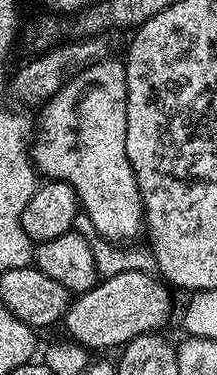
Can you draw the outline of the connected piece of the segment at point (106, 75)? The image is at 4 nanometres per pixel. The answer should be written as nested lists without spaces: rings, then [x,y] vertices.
[[[107,56],[100,62],[94,62],[75,73],[69,80],[63,82],[60,89],[46,101],[45,106],[41,107],[42,122],[37,123],[36,133],[32,138],[32,161],[34,169],[39,175],[45,176],[47,179],[56,182],[66,182],[78,194],[78,200],[81,209],[90,218],[95,226],[97,235],[101,239],[105,239],[109,243],[130,244],[135,240],[133,238],[143,237],[144,219],[146,217],[146,209],[142,207],[142,197],[140,196],[140,188],[136,184],[136,176],[130,167],[128,160],[128,152],[126,151],[126,129],[128,128],[128,120],[126,119],[126,68],[121,61],[118,62],[114,56]]]

